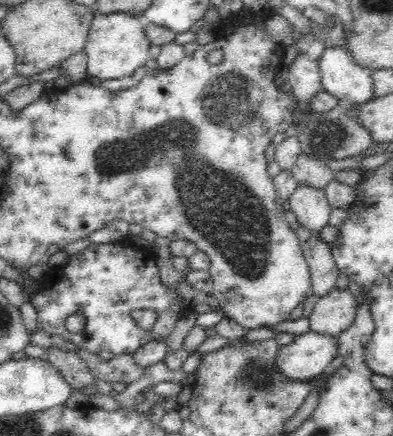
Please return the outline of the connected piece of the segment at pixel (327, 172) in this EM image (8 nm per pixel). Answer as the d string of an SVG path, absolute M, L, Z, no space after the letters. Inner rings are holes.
M300 153L296 164L291 171L295 179L304 184L311 184L312 188L324 188L332 179L335 178L336 171L328 167L328 163L320 159L310 158L307 154Z

